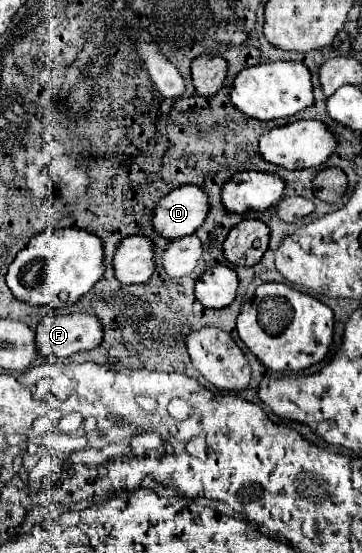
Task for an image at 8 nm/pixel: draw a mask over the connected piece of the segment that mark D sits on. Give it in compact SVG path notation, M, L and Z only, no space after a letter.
M183 185L155 203L153 231L165 239L193 235L209 211L207 195L195 185Z

